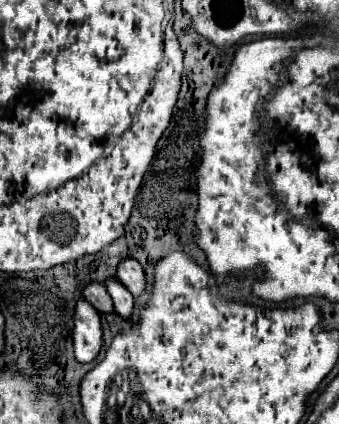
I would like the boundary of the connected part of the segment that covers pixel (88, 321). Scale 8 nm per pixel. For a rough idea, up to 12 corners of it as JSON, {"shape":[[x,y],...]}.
{"shape":[[84,298],[74,308],[74,356],[92,362],[102,348],[100,314]]}

